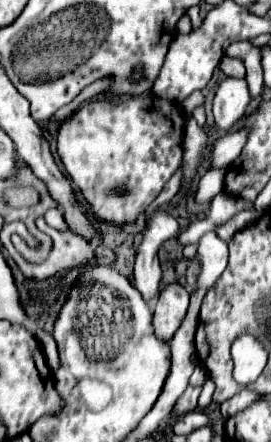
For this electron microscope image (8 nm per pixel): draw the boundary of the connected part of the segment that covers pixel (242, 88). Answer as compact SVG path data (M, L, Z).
M223 80L213 98L215 126L229 132L245 116L249 102L251 98L245 80Z

